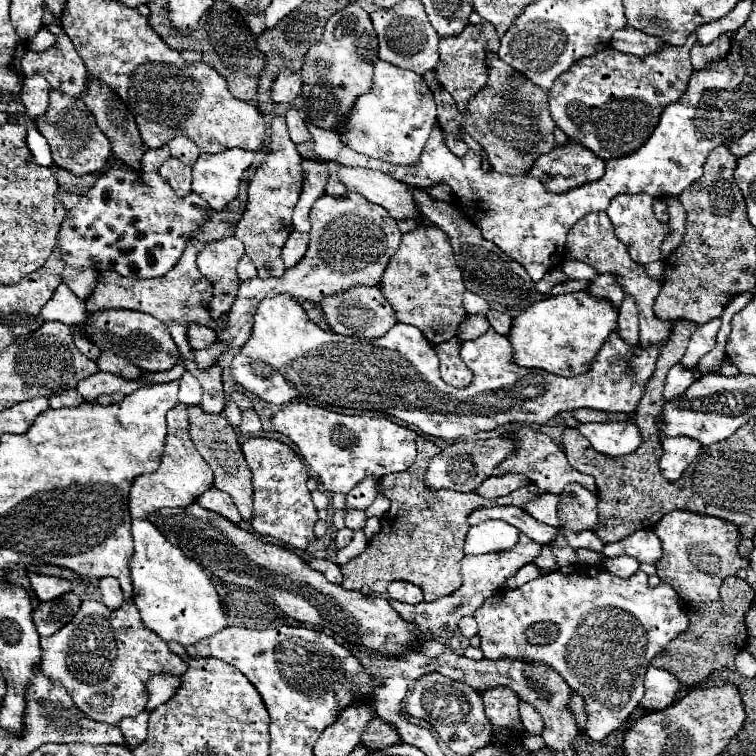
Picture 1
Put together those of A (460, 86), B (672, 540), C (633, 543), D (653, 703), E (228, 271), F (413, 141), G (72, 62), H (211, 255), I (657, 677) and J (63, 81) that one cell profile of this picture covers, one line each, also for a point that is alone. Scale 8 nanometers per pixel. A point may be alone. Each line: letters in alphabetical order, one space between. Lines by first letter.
A
B
C
D I
E H
F
G J

